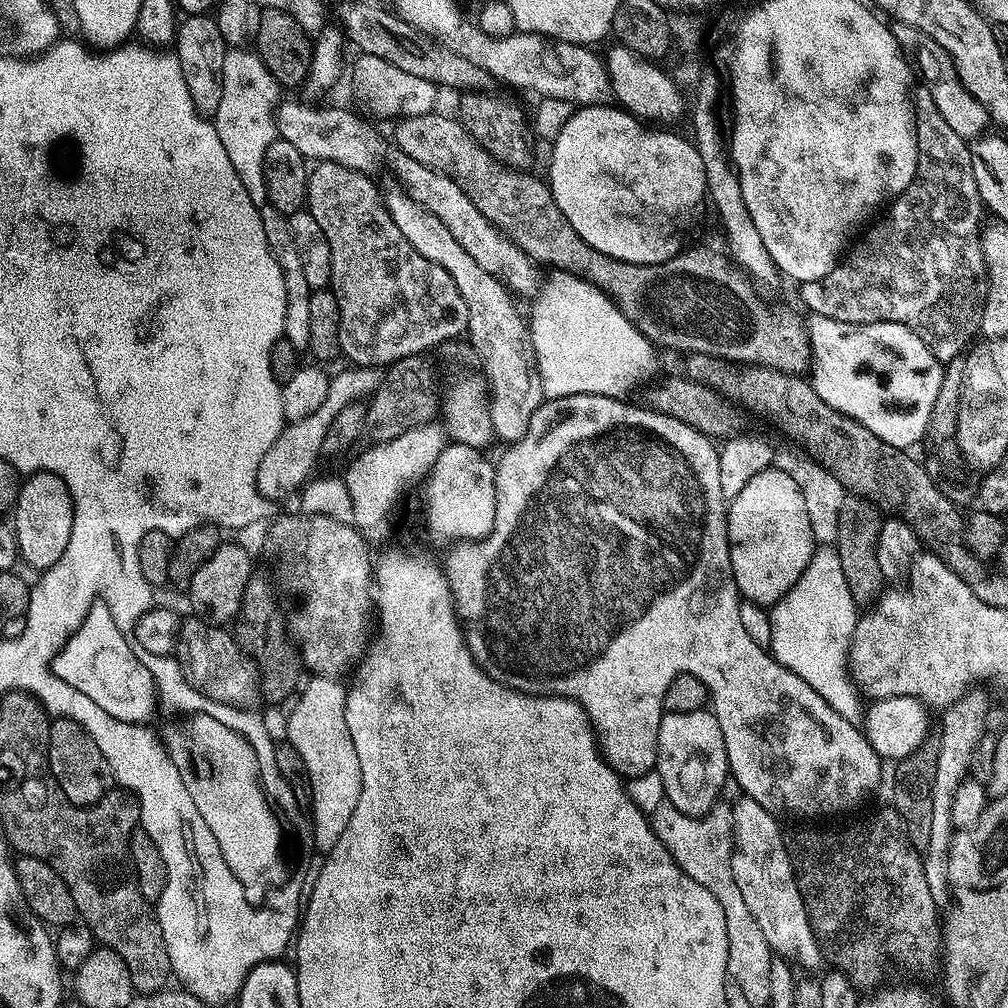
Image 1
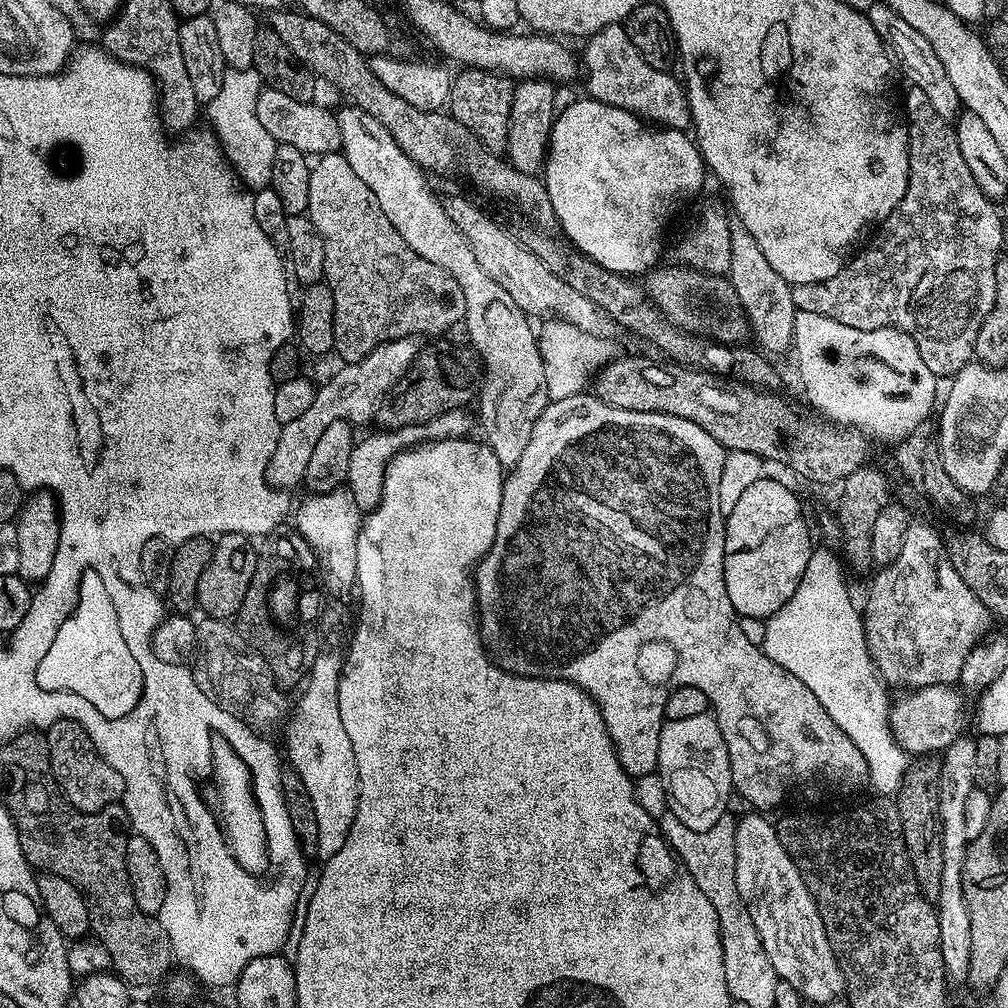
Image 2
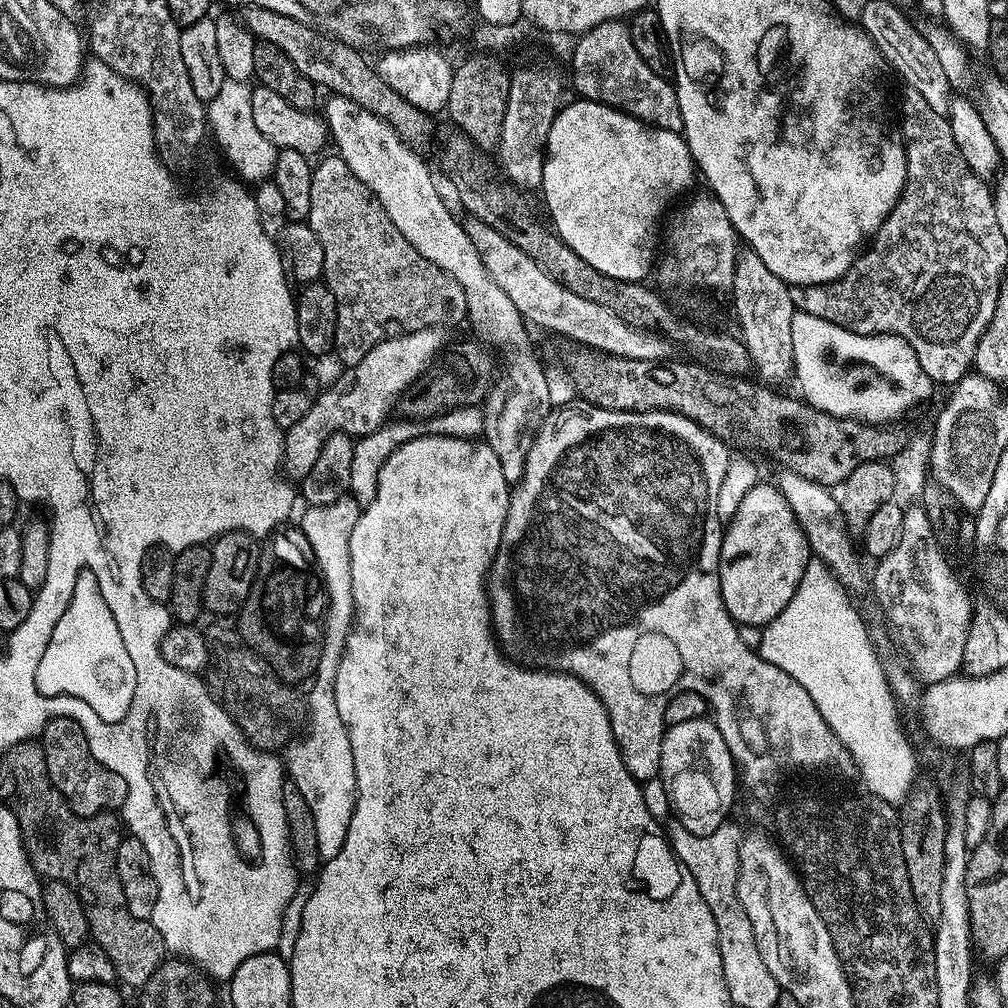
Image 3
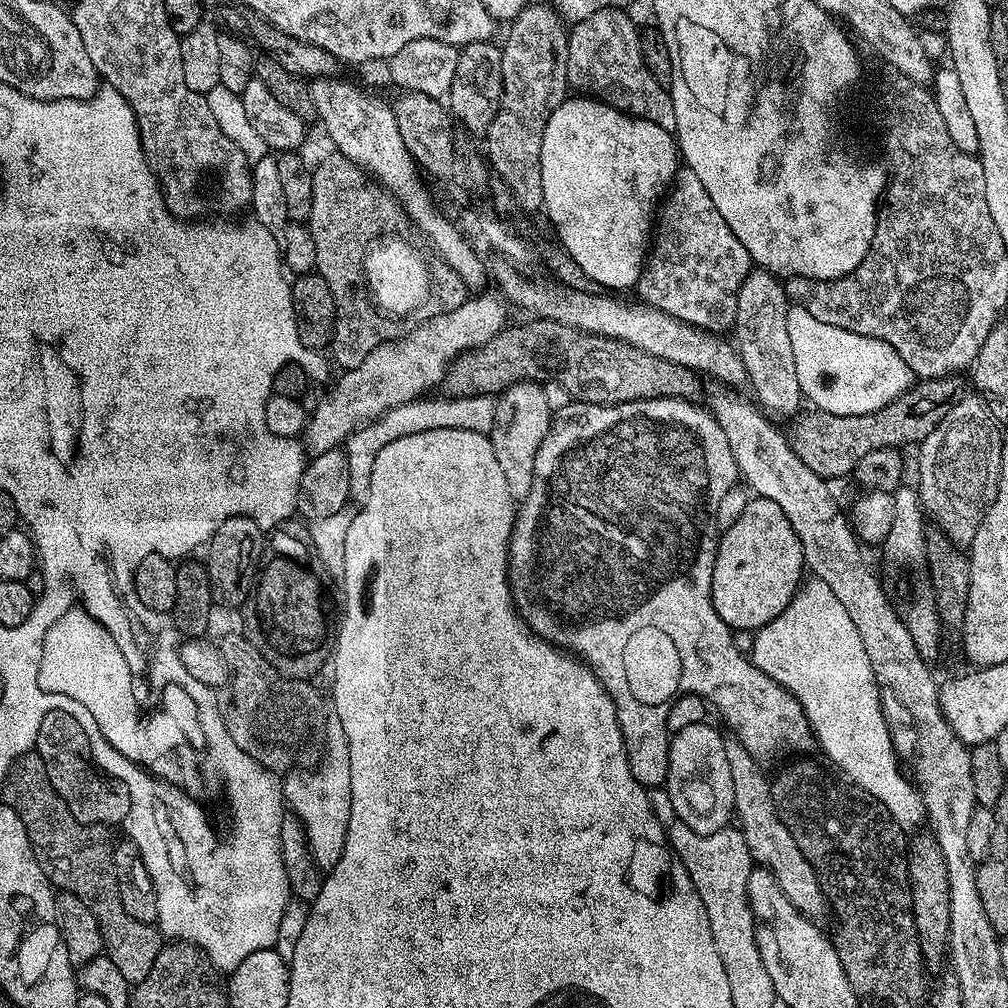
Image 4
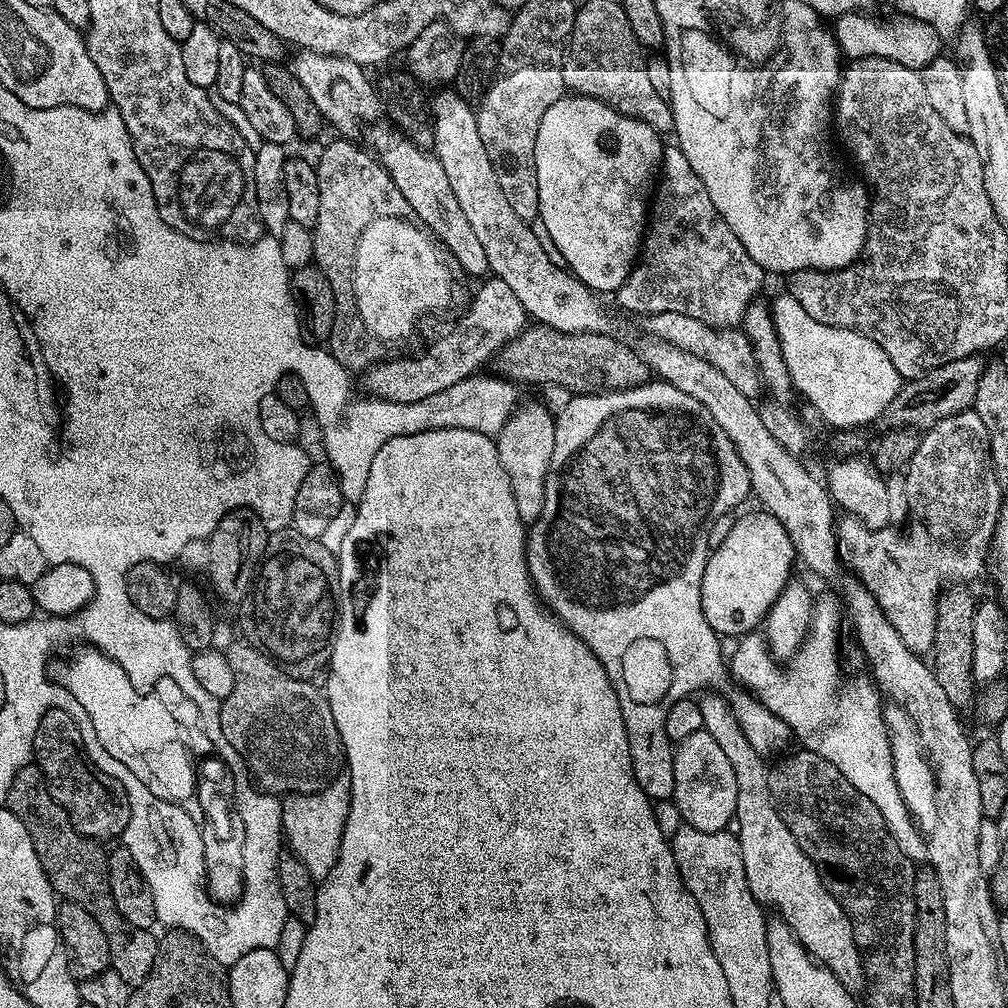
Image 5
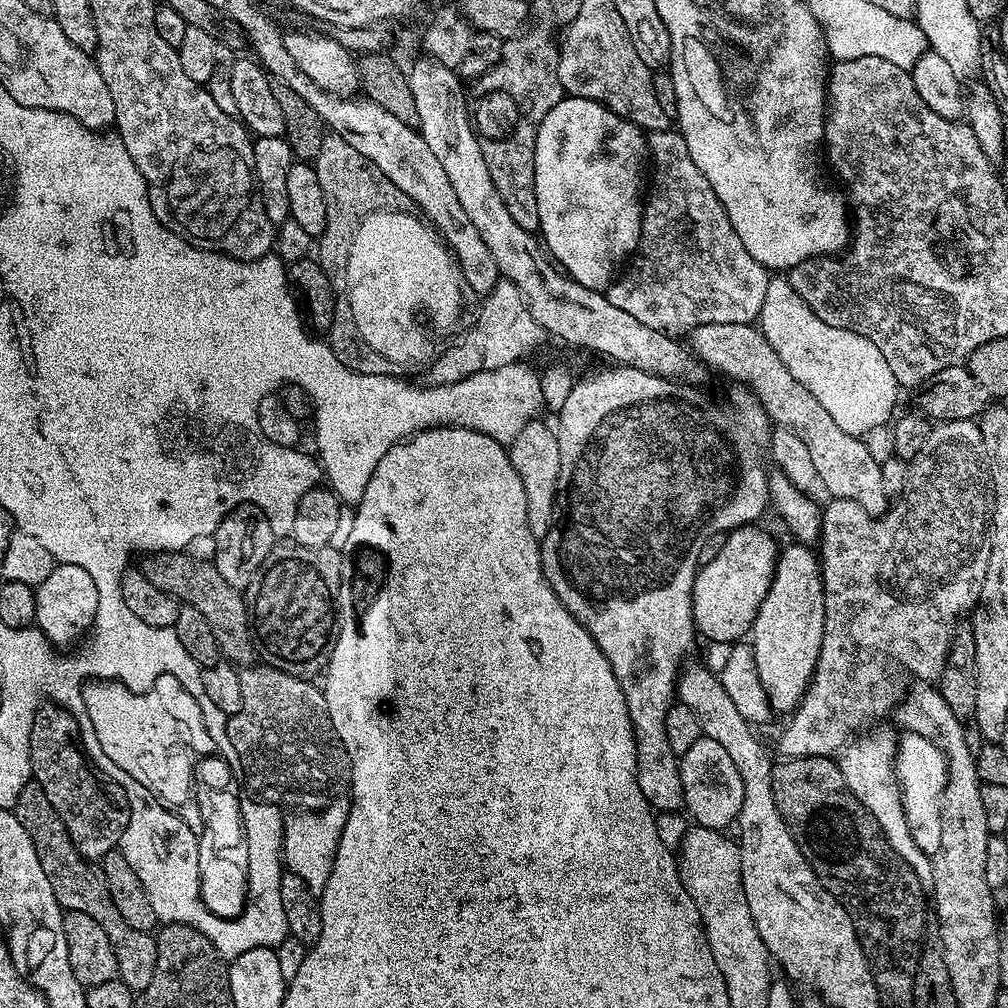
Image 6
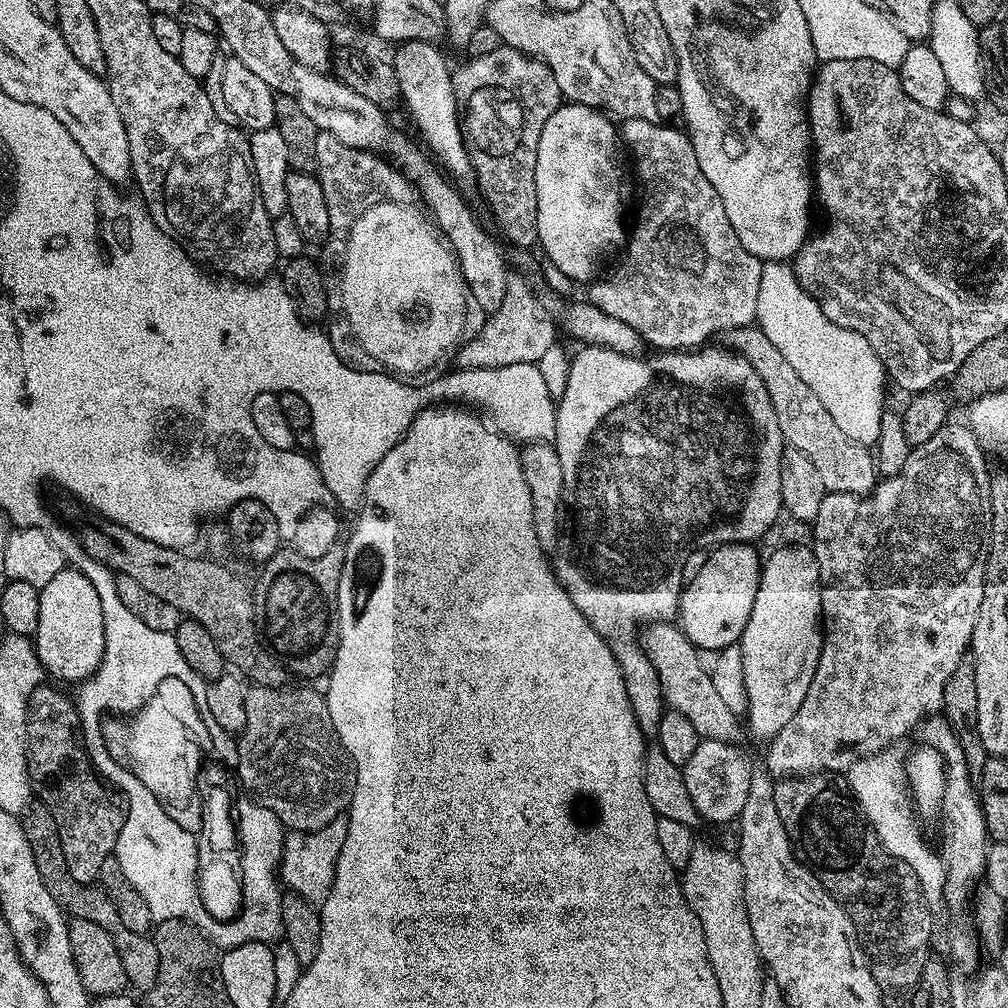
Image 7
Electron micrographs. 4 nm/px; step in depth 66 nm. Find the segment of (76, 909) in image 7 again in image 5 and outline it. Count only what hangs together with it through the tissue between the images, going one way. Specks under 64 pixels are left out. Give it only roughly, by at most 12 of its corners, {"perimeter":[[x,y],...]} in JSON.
{"perimeter":[[34,762],[6,807],[26,826],[57,897],[90,910],[130,986],[158,940],[110,894],[105,845],[77,831]]}

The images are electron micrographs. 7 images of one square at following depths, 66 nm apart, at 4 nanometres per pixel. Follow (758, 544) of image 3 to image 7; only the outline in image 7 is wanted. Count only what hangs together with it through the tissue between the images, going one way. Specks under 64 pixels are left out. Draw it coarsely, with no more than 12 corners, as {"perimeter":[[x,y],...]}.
{"perimeter":[[711,549],[683,585],[678,627],[715,654],[740,643],[761,553]]}

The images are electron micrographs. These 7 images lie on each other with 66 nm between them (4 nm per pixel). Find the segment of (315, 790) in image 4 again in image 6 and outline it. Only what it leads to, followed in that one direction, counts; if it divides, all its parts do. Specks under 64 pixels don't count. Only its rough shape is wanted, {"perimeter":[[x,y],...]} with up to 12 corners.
{"perimeter":[[350,800],[284,816],[282,864],[323,892]]}

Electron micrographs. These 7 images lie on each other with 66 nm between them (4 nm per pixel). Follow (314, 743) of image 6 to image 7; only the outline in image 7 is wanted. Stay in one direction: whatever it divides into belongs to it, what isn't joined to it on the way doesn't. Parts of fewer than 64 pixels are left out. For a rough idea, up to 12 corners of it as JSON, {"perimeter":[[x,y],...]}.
{"perimeter":[[312,688],[245,691],[235,773],[285,829],[347,813],[352,758]]}

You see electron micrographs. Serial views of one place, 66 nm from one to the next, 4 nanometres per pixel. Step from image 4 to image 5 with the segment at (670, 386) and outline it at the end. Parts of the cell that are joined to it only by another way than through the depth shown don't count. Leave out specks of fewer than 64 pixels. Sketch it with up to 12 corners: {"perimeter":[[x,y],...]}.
{"perimeter":[[533,323],[494,357],[505,380],[570,394],[649,383],[615,335]]}

